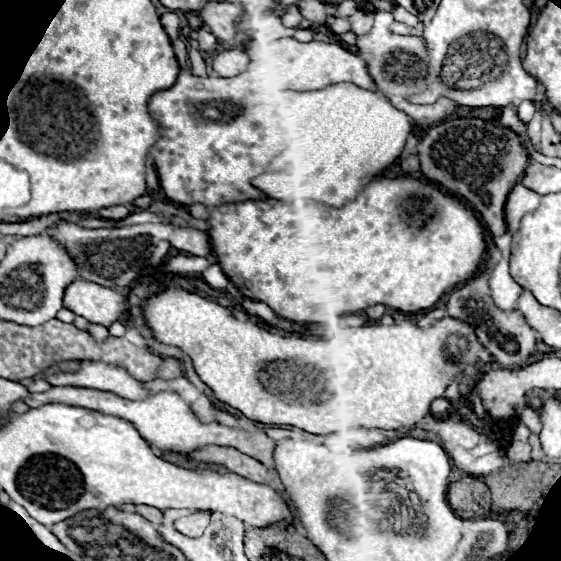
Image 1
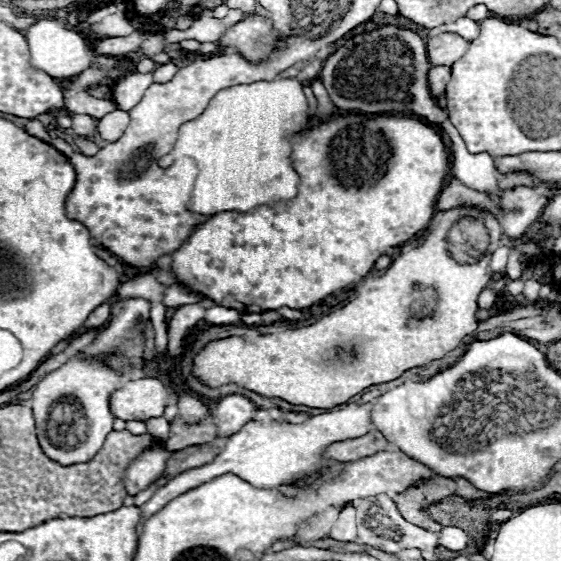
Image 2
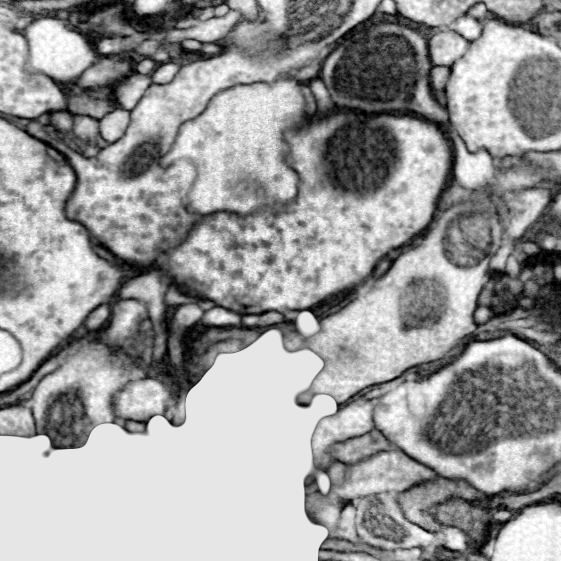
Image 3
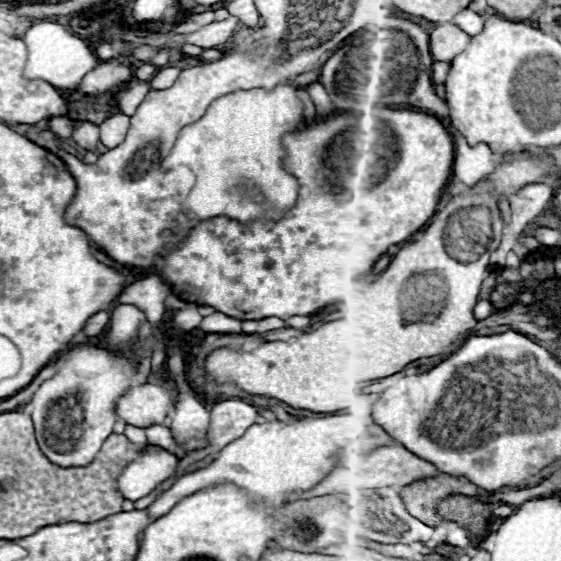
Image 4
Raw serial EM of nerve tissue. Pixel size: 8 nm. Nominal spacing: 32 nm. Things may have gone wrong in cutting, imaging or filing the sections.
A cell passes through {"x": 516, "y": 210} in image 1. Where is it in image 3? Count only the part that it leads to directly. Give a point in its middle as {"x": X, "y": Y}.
{"x": 439, "y": 76}

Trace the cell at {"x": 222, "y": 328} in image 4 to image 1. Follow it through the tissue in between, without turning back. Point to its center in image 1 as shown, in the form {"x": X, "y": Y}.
{"x": 214, "y": 277}

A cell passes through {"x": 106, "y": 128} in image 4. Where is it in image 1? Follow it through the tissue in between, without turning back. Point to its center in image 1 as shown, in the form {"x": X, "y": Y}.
{"x": 228, "y": 64}

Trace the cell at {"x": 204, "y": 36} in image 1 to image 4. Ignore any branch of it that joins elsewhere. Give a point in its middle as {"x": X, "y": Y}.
{"x": 86, "y": 135}

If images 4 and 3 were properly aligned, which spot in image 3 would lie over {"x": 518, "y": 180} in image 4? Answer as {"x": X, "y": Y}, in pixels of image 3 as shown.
{"x": 517, "y": 185}

